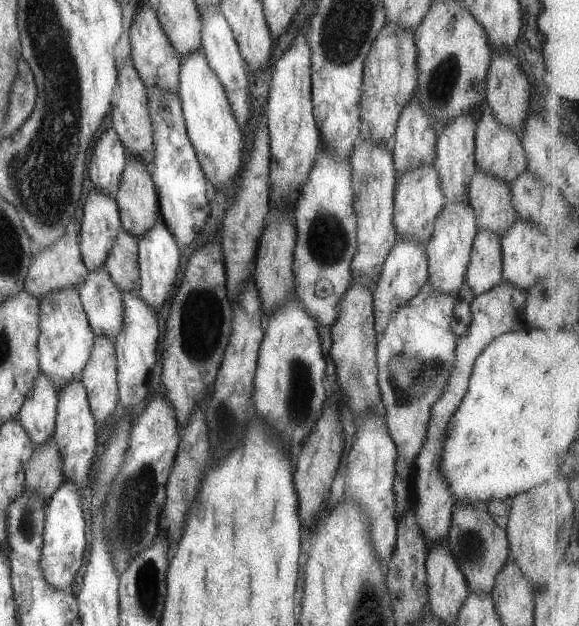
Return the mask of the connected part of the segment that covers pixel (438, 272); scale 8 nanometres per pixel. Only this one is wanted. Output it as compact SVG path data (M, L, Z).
M456 200L450 204L444 203L442 212L438 214L434 222L432 238L428 240L428 282L436 286L436 290L442 290L444 294L452 294L459 298L460 288L464 286L466 269L471 259L472 243L478 231L476 224L476 212L472 210L466 200Z

